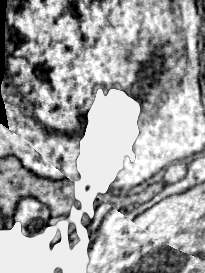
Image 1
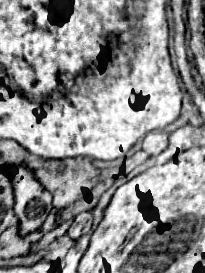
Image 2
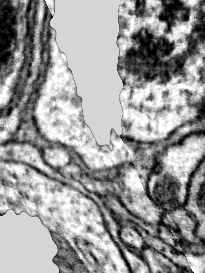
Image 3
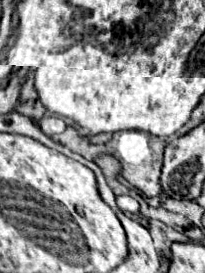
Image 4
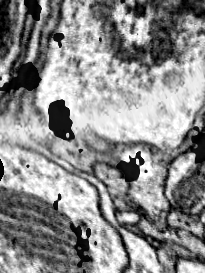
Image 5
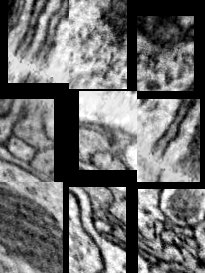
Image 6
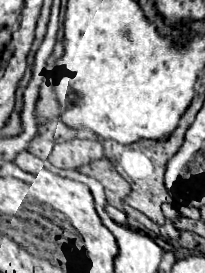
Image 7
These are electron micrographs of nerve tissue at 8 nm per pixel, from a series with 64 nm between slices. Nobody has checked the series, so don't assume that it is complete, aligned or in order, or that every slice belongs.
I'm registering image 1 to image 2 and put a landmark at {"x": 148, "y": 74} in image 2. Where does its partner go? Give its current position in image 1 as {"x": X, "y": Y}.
{"x": 173, "y": 103}

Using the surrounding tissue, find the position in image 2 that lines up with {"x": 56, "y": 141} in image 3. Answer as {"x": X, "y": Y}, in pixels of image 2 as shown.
{"x": 155, "y": 128}

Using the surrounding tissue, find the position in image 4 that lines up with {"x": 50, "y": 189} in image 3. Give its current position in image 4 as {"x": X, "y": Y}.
{"x": 46, "y": 159}

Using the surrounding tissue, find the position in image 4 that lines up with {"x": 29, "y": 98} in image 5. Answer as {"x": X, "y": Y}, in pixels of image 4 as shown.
{"x": 36, "y": 78}

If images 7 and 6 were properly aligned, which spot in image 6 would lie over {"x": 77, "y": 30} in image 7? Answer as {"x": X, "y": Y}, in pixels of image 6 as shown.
{"x": 71, "y": 1}

